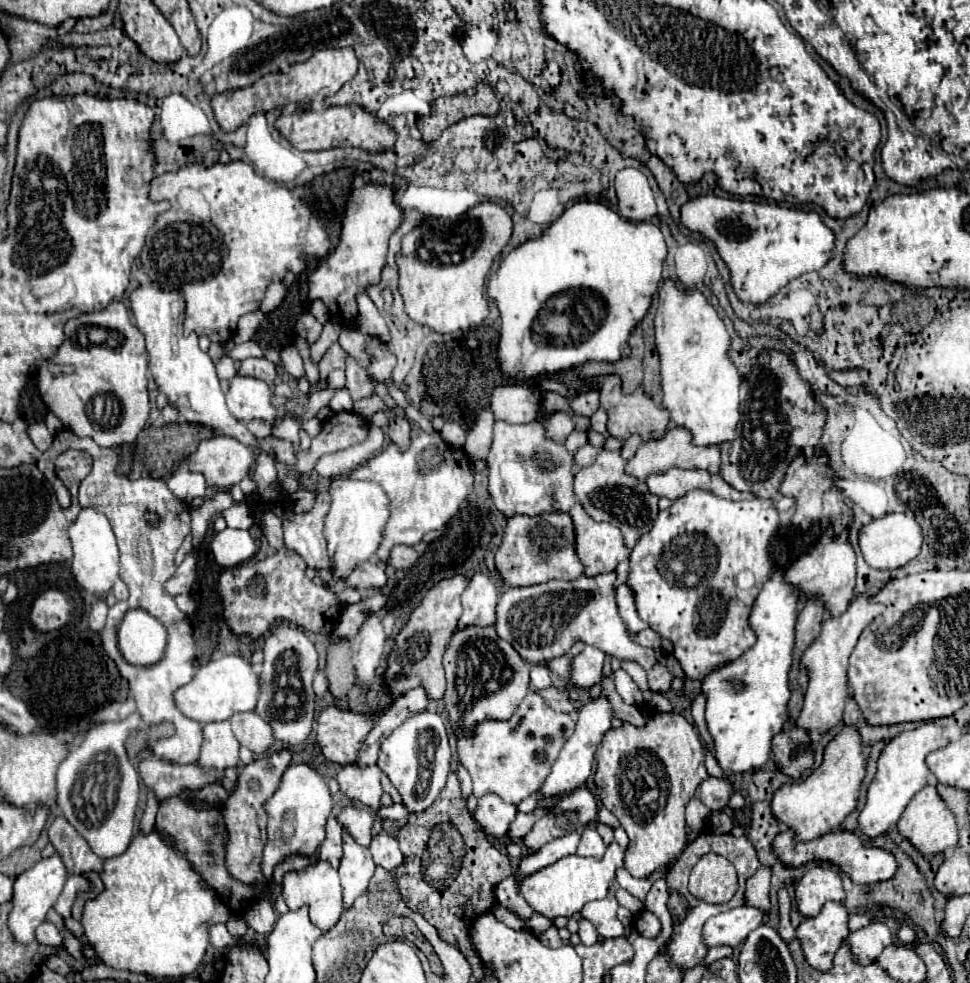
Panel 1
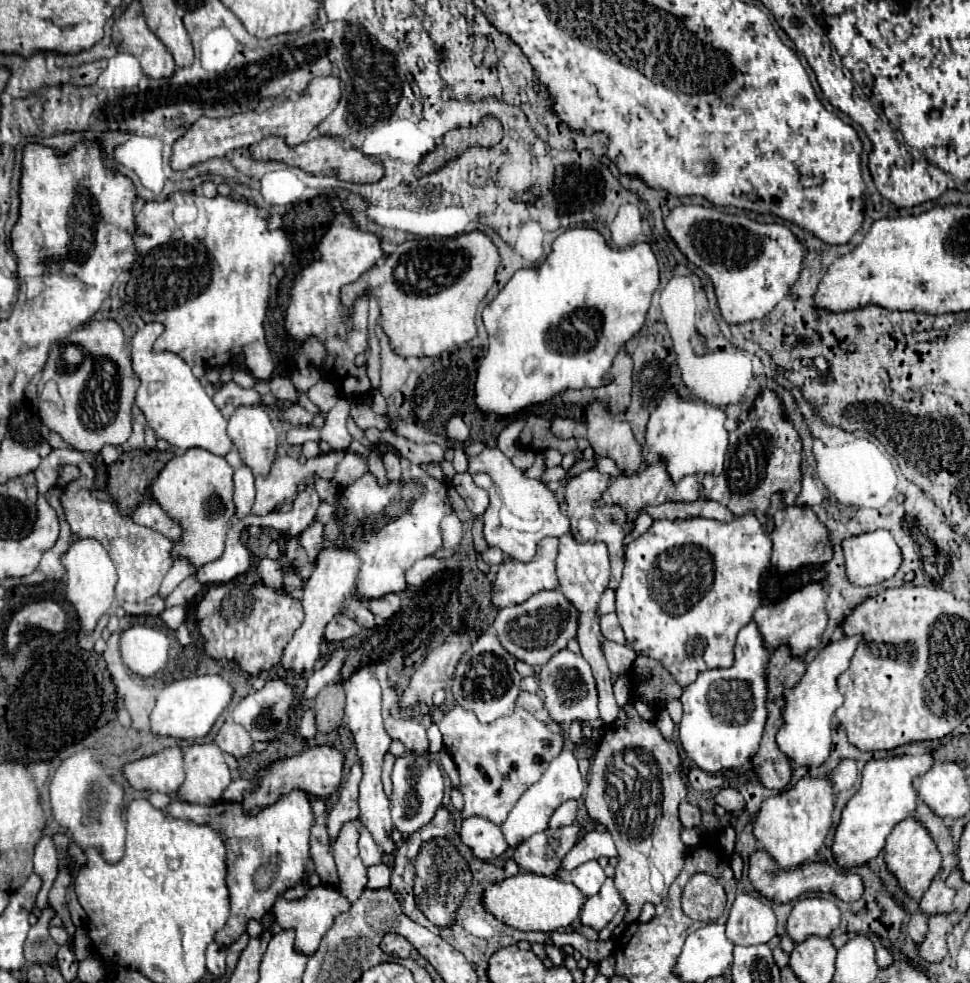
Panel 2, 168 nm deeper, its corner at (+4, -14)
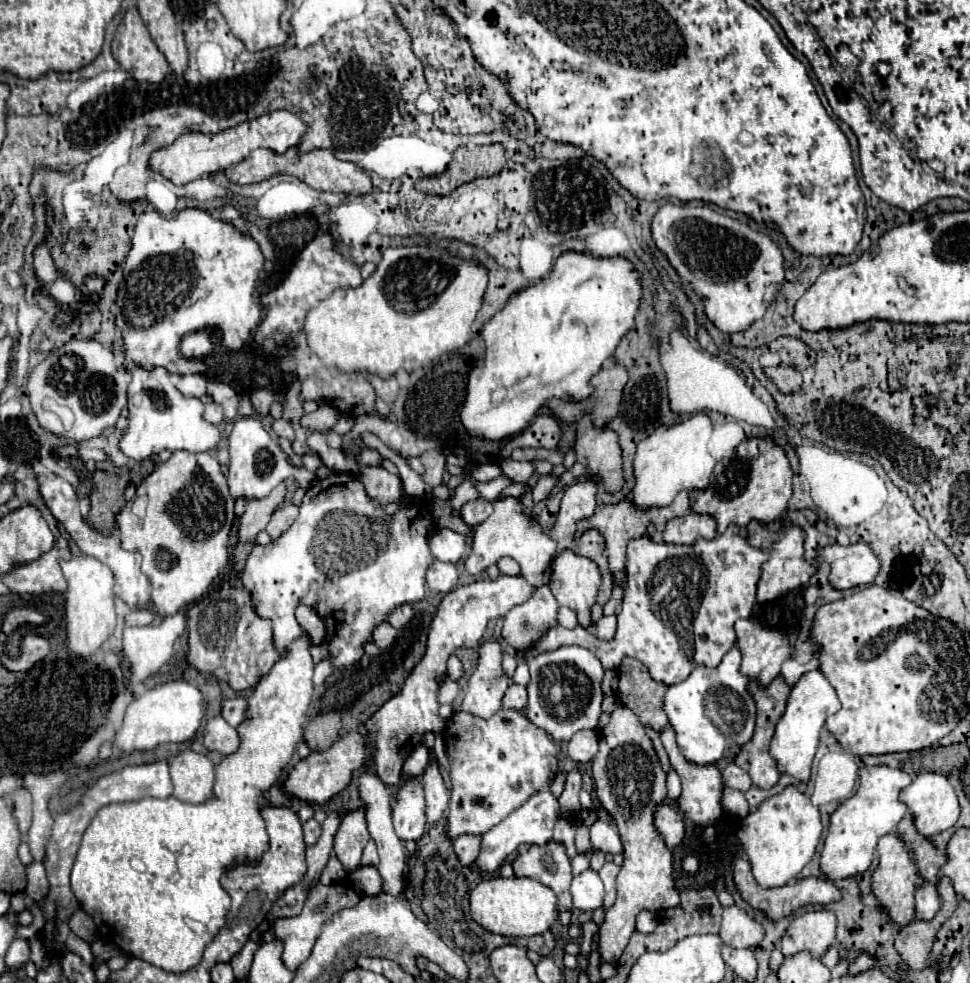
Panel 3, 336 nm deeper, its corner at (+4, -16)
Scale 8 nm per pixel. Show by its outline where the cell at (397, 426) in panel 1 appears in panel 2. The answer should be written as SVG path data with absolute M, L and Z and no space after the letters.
M386 450L382 460L384 460L384 468L386 468L388 480L398 480L400 478L400 458L398 458L398 452Z

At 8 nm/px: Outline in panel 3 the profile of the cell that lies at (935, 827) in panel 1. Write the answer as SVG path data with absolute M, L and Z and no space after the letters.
M894 832L886 834L878 842L878 854L880 854L880 860L878 860L878 868L874 870L874 876L872 876L872 894L880 902L880 908L886 912L888 920L902 928L914 920L914 892L922 884L922 878L918 874L916 864L912 862L908 848L904 846L904 842L900 840L898 834L894 834Z

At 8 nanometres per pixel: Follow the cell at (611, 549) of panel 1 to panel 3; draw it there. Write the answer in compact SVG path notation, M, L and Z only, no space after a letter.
M566 550L552 562L550 590L560 606L576 610L580 626L584 628L592 624L590 606L596 602L598 586L600 570L590 558Z

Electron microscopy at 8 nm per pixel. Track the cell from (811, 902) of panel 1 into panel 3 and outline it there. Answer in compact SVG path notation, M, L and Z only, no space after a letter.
M828 910L806 912L792 920L786 930L780 948L784 956L794 956L796 952L808 950L814 958L822 958L824 952L836 940L836 916Z

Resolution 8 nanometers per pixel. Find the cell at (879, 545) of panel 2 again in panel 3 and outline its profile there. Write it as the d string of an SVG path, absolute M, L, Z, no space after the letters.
M866 544L824 546L818 554L818 560L830 564L828 582L834 590L850 590L874 582L880 572L880 560Z

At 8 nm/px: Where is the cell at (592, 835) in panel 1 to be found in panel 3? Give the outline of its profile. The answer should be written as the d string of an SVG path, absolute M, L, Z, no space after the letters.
M586 870L572 880L572 898L574 898L574 908L582 912L592 912L602 906L604 900L604 886L594 870Z

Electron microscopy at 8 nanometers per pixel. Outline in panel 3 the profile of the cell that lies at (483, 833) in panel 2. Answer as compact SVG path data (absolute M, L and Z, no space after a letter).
M462 834L452 840L452 848L454 848L462 866L472 866L478 856L478 850L480 850L480 836Z

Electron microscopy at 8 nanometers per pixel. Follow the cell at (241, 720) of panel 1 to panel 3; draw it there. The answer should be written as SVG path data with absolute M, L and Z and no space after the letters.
M214 716L214 718L208 718L204 726L202 744L208 750L216 750L220 754L232 754L240 746L240 736L230 724L226 724L224 718Z

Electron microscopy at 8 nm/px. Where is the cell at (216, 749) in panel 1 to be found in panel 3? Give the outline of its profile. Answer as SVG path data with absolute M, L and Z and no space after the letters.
M184 750L170 762L170 778L178 800L200 804L212 796L214 764L202 754Z

